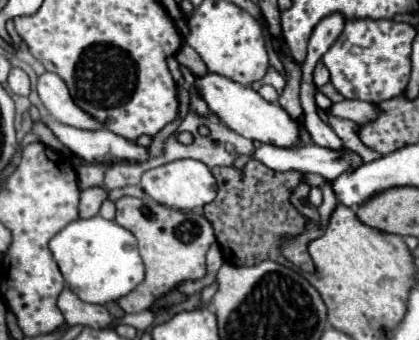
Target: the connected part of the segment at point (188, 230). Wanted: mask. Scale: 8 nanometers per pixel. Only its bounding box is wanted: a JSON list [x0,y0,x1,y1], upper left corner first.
[116,197,216,313]

